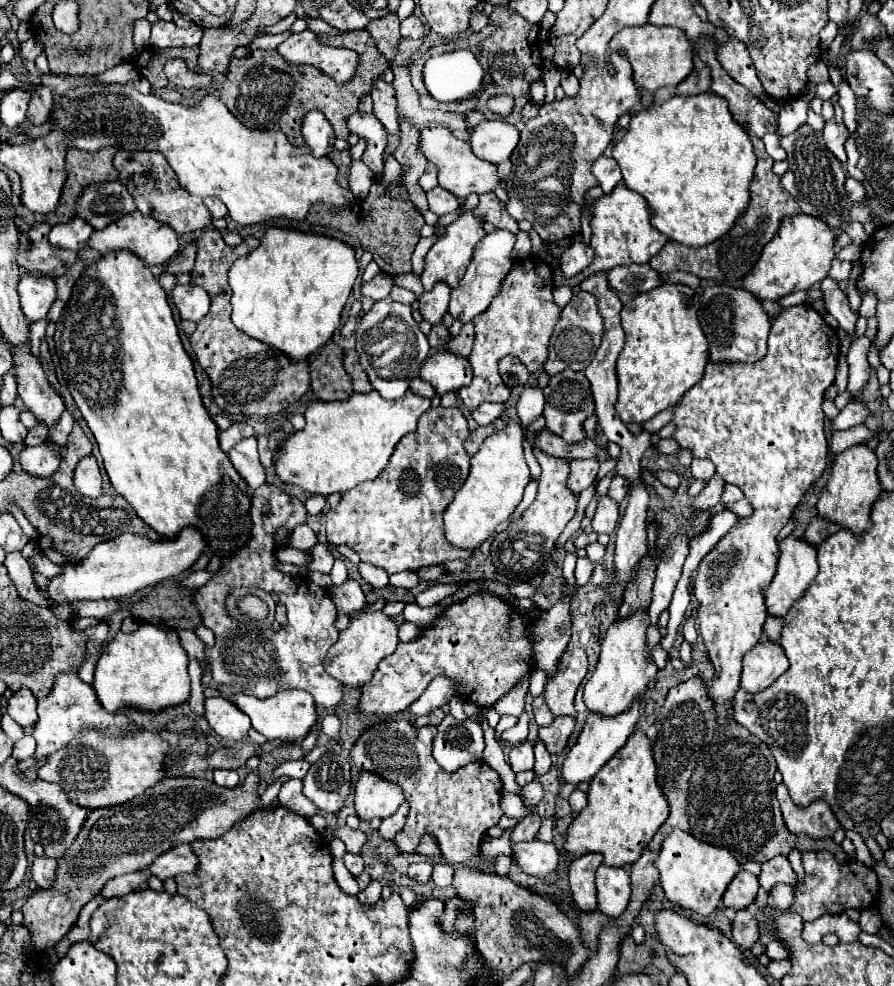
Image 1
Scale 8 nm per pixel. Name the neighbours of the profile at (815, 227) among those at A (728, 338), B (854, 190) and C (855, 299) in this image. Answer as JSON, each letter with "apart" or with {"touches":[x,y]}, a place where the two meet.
{"A":{"touches":[750,292]},"B":"apart","C":"apart"}

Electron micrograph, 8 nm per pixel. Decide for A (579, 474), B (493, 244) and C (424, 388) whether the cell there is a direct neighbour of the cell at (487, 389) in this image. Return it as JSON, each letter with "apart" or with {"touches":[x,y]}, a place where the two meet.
{"A":"apart","B":{"touches":[496,294]},"C":"apart"}

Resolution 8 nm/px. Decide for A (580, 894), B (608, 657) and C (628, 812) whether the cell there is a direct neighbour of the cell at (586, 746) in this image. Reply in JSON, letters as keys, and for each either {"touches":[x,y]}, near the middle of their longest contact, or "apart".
{"A":"apart","B":{"touches":[619,713]},"C":{"touches":[612,756]}}

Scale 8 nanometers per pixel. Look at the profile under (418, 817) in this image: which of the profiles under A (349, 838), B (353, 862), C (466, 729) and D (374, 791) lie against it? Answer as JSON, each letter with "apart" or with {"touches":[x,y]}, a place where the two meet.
{"A":"apart","B":"apart","C":{"touches":[439,764]},"D":{"touches":[388,779]}}

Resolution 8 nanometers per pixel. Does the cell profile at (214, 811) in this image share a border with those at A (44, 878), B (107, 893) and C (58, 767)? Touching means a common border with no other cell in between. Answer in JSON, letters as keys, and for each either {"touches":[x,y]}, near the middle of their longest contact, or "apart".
{"A":{"touches":[53,881]},"B":{"touches":[121,875]},"C":{"touches":[132,798]}}

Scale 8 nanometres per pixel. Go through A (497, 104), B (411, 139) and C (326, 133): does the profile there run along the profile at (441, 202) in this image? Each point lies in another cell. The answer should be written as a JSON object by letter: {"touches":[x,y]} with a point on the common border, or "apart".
{"A":"apart","B":{"touches":[426,200]},"C":"apart"}

